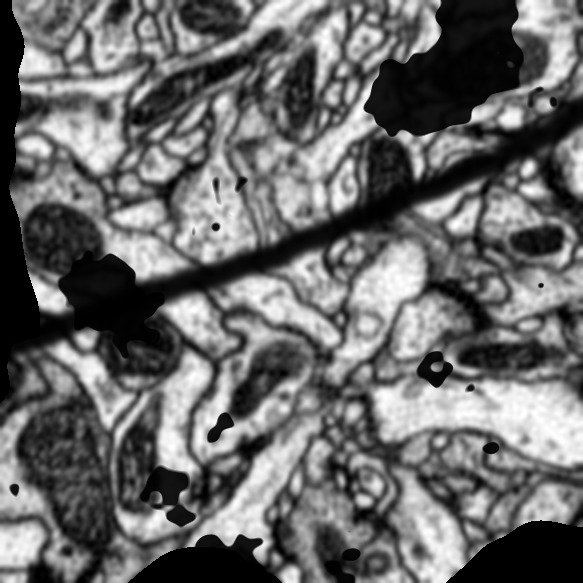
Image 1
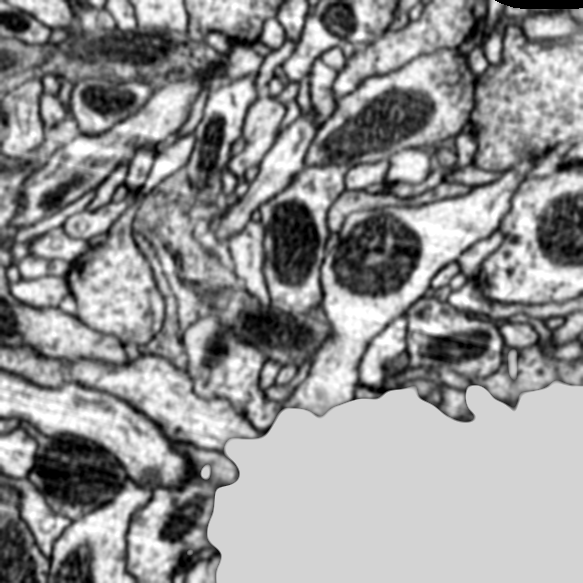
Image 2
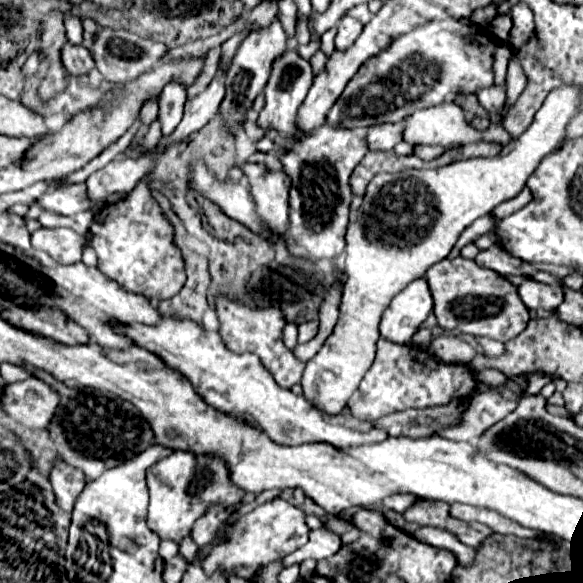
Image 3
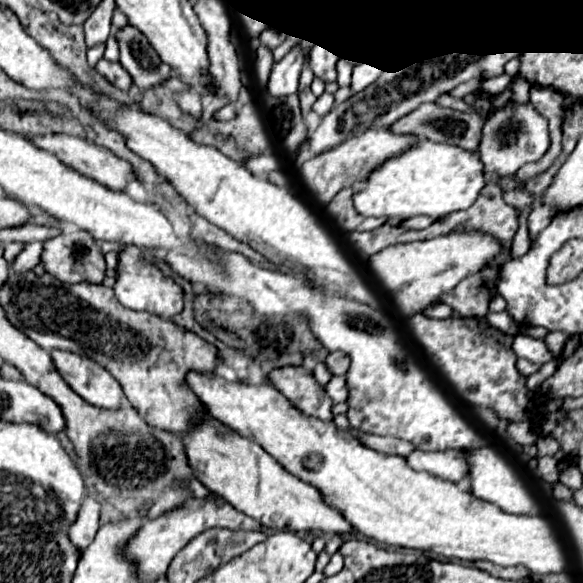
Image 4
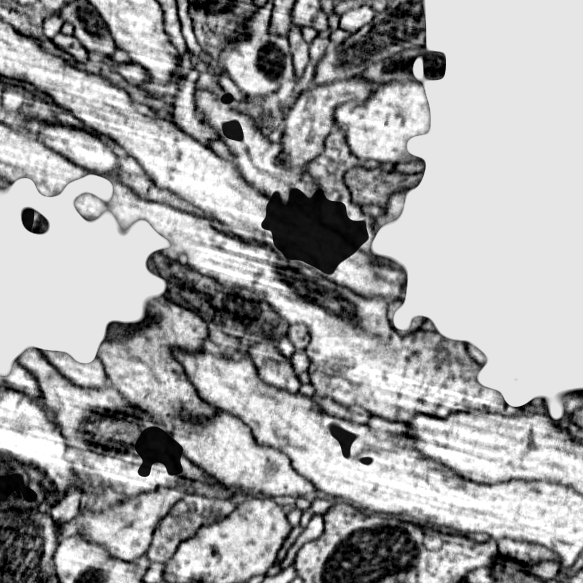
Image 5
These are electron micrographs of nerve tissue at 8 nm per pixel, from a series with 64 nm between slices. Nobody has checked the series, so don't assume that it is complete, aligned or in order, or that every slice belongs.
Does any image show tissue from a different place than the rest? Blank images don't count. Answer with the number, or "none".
none

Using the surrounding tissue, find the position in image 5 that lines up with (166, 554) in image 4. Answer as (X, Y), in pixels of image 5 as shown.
(147, 525)

